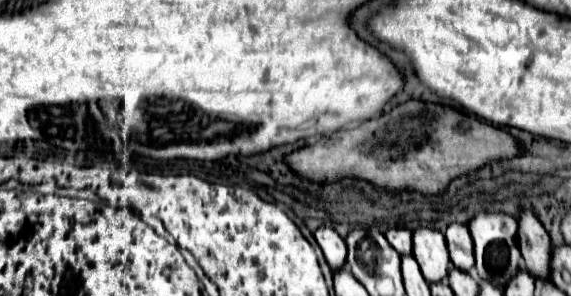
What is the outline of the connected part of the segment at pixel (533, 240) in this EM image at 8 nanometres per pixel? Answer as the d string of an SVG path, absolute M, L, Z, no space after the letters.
M530 209L518 211L518 245L526 261L526 269L538 279L546 279L552 243L546 229Z

